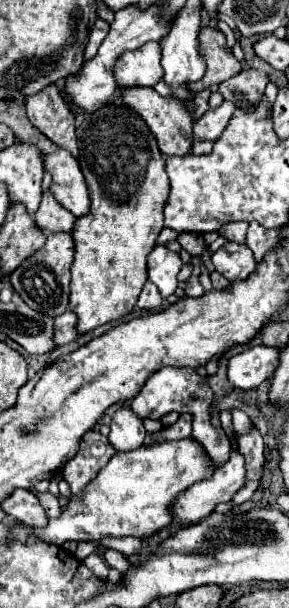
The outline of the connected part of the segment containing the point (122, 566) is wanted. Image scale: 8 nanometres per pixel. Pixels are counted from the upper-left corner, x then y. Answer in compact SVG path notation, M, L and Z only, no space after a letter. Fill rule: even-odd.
M105 549L104 560L109 567L119 570L122 574L125 574L130 567L126 557L122 553L113 549Z

